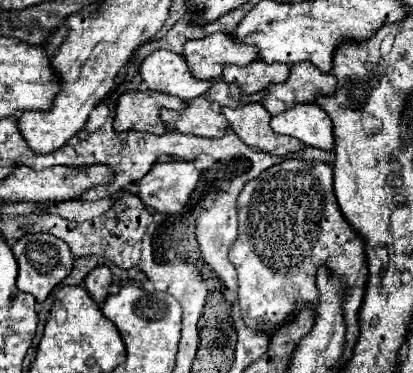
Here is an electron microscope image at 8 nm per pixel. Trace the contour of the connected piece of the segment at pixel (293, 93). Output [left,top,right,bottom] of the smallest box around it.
[264,62,336,116]

